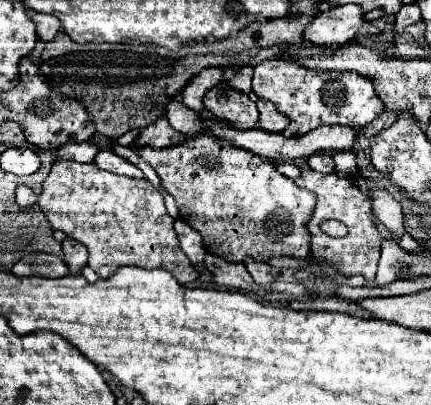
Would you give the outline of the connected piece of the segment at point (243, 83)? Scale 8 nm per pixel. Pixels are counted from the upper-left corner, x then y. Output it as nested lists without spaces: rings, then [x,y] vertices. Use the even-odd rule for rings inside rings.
[[[251,65],[241,67],[239,73],[235,73],[233,79],[231,79],[231,87],[249,93],[249,91],[251,91],[251,77],[253,77],[253,67],[251,67]]]

